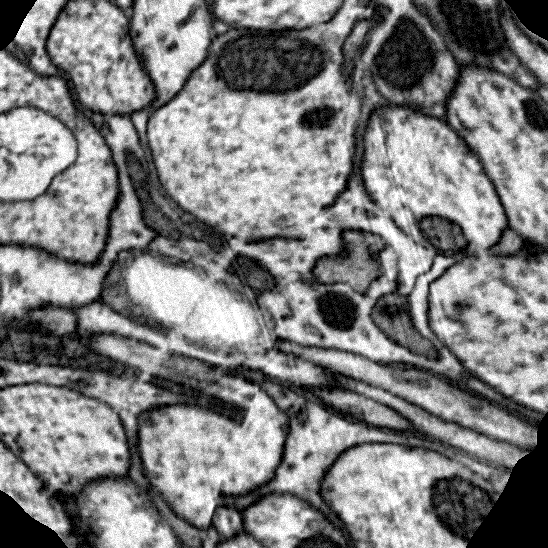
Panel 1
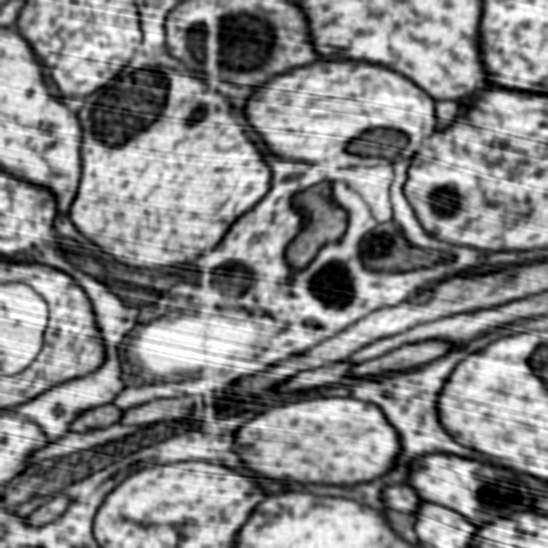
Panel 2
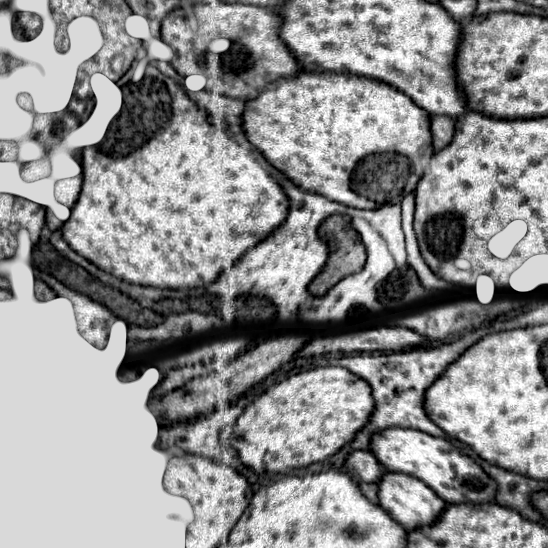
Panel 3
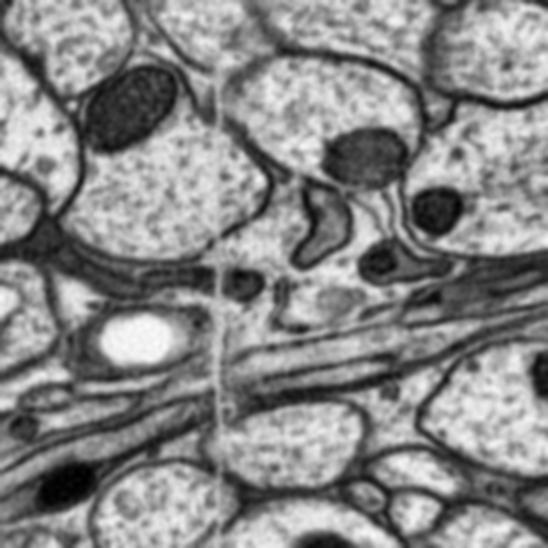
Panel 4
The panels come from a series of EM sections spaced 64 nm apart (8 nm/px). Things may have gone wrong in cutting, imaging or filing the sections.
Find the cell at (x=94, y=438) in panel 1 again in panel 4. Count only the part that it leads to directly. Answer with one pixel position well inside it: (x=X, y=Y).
(x=152, y=515)

